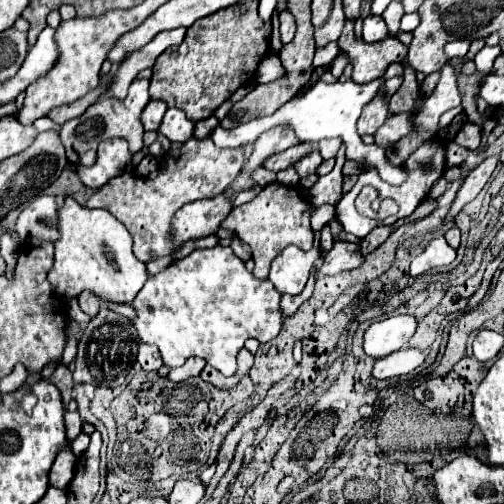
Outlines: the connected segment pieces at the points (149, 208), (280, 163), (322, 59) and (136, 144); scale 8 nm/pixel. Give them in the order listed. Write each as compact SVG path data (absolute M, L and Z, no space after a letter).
M203 138L203 140L187 140L185 144L181 144L177 150L169 150L169 152L175 152L175 156L167 154L165 156L165 168L163 172L155 178L155 180L149 180L149 178L141 178L141 176L133 176L129 172L121 174L121 176L115 176L111 178L111 182L107 182L105 186L101 186L97 192L93 192L87 200L87 208L103 208L107 212L111 212L131 234L133 238L133 250L135 250L135 256L141 260L141 262L151 262L155 258L161 258L161 256L169 256L173 250L171 250L171 218L175 214L175 210L179 210L179 206L185 206L189 202L195 202L195 200L201 200L201 198L213 198L217 194L221 194L235 178L237 174L241 172L243 164L245 164L245 158L243 158L243 148L233 148L233 150L227 150L227 148L217 148L211 138Z
M297 144L293 148L287 148L287 150L271 156L271 158L267 158L267 164L263 164L263 168L271 170L271 172L281 172L287 166L293 166L301 156L305 156L311 150L313 150L311 144Z
M330 42L325 47L317 49L313 58L313 68L330 64L339 53L337 42Z
M137 78L129 86L129 94L123 102L117 102L109 96L103 96L103 98L99 98L99 102L91 104L83 116L77 116L77 118L65 122L61 128L61 142L65 146L69 162L81 164L81 166L91 166L95 162L99 140L107 140L107 138L123 138L129 142L129 150L133 154L139 152L143 148L143 124L141 124L139 116L141 116L141 112L149 100L151 100L149 80Z

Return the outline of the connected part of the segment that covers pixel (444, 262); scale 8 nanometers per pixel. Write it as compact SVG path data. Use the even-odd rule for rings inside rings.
M443 236L435 238L431 240L431 244L425 248L421 256L413 258L411 276L419 276L435 268L449 266L453 260L455 260L455 248L451 248Z

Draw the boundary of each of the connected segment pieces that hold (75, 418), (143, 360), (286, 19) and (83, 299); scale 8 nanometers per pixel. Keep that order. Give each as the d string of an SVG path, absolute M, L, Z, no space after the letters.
M67 412L65 414L65 428L67 428L67 438L73 442L81 434L81 416L77 412Z
M141 344L141 346L139 346L137 360L139 360L139 364L141 364L141 368L143 368L145 372L159 370L159 368L163 366L163 360L161 360L161 354L159 354L159 348L157 348L157 346Z
M281 12L281 40L291 42L291 38L295 36L295 18L291 18L291 12Z
M83 290L83 294L79 296L79 306L83 312L87 312L91 318L95 318L95 314L101 308L101 302L99 302L99 298L95 298L95 294L91 294L89 290Z

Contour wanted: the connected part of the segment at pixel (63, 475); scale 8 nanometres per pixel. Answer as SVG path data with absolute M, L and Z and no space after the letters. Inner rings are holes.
M63 448L61 454L57 456L57 460L53 462L51 474L49 474L49 484L53 488L61 488L65 490L69 486L69 482L73 480L73 468L75 468L75 454L71 452L71 448Z

